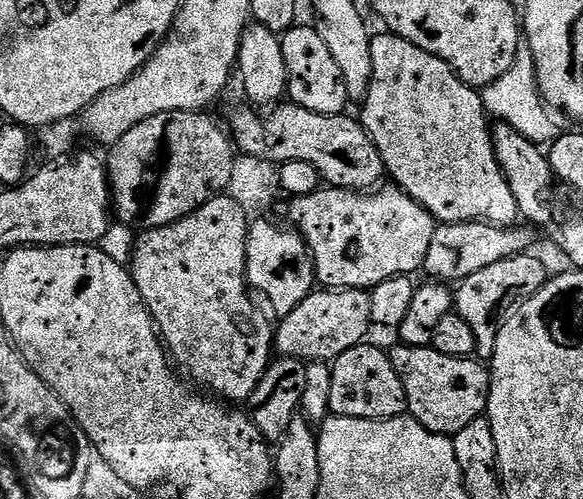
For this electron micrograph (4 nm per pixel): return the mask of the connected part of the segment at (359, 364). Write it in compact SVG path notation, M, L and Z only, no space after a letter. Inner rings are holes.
M369 343L356 344L332 361L329 407L332 415L360 420L390 420L406 415L409 406L407 394L403 390L403 382L399 382L399 374L395 374L395 366L391 366L389 352Z

